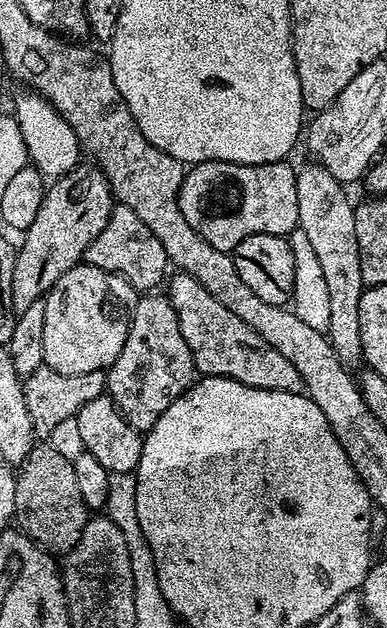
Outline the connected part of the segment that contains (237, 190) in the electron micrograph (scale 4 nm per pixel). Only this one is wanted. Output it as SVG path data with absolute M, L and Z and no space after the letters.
M211 160L191 165L178 194L182 218L219 252L231 253L254 234L289 237L298 226L297 169L290 165L282 160L269 164Z

